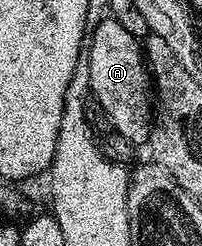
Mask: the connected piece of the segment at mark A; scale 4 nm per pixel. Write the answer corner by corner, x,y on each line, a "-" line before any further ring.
112,17
102,18
96,25
99,26
95,30
90,30
89,44
85,49
90,96
103,108
112,127
125,140
146,146
151,139
153,124
153,85
140,38
129,35
129,31

